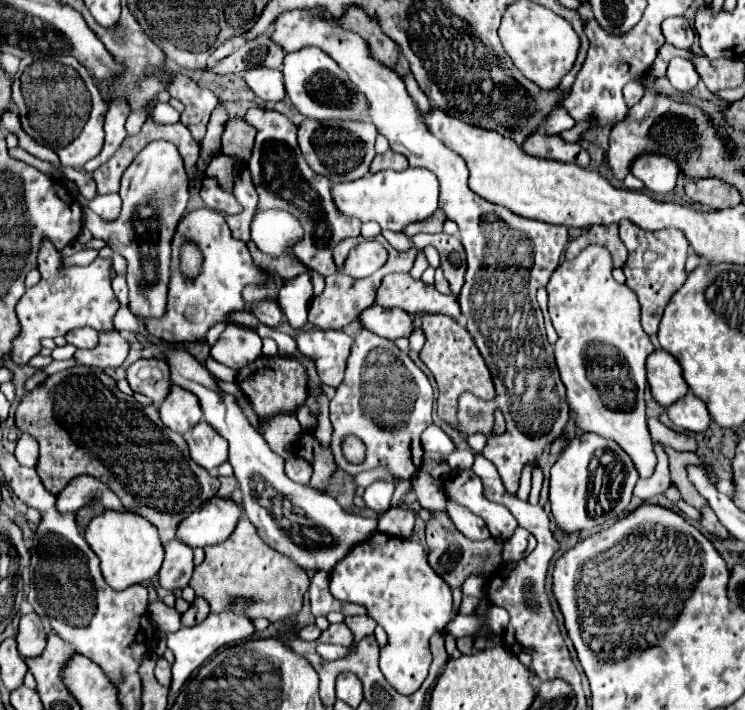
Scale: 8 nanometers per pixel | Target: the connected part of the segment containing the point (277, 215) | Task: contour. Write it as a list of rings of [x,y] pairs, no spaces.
[[[268,209],[256,211],[250,223],[252,241],[268,255],[282,255],[288,245],[304,237],[302,223],[288,211]]]

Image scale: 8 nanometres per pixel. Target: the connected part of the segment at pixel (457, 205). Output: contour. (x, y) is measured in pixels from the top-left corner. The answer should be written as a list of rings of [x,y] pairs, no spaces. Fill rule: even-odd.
[[[296,9],[276,19],[272,39],[286,51],[316,45],[336,59],[356,89],[366,97],[370,105],[368,119],[376,125],[378,133],[388,139],[390,149],[406,155],[412,167],[424,167],[438,177],[440,209],[458,225],[466,249],[468,269],[466,283],[458,295],[460,309],[468,321],[466,329],[474,337],[496,383],[496,399],[492,401],[476,399],[470,393],[460,397],[458,431],[464,435],[476,431],[488,435],[484,457],[496,465],[506,491],[516,495],[524,463],[538,463],[542,449],[560,437],[570,411],[566,389],[554,363],[554,347],[546,339],[542,311],[536,303],[536,291],[546,287],[568,243],[566,227],[524,219],[506,207],[488,203],[472,193],[468,189],[468,167],[464,159],[428,131],[416,103],[406,93],[402,79],[396,71],[372,57],[368,43],[358,33],[348,31],[334,19],[324,19],[314,11]],[[496,409],[506,417],[506,431],[502,435],[492,435]]]

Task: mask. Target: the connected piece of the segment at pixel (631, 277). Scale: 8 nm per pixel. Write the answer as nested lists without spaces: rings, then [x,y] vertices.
[[[622,219],[620,223],[620,239],[628,249],[628,261],[624,263],[624,275],[626,285],[632,287],[638,295],[640,307],[642,307],[642,327],[648,335],[656,335],[658,323],[662,319],[662,313],[672,299],[672,295],[684,285],[686,281],[686,255],[688,255],[688,239],[684,239],[684,233],[680,229],[668,227],[660,231],[646,231],[636,227],[632,221]]]

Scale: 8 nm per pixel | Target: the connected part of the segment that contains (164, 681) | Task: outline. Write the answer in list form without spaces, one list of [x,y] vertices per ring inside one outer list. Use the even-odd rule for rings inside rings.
[[[158,657],[156,663],[156,679],[160,685],[168,685],[170,683],[170,663],[164,657]]]

